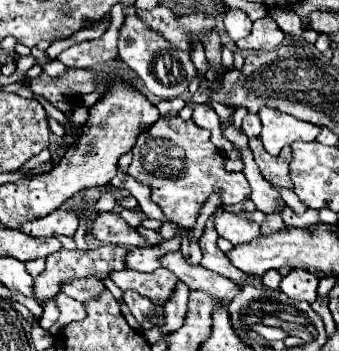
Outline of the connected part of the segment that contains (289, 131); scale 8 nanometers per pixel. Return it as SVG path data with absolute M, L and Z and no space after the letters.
M261 108L259 118L263 124L261 142L263 142L265 150L273 156L277 156L283 146L289 146L295 140L305 140L305 142L315 140L321 130L319 126L297 120L275 108Z

